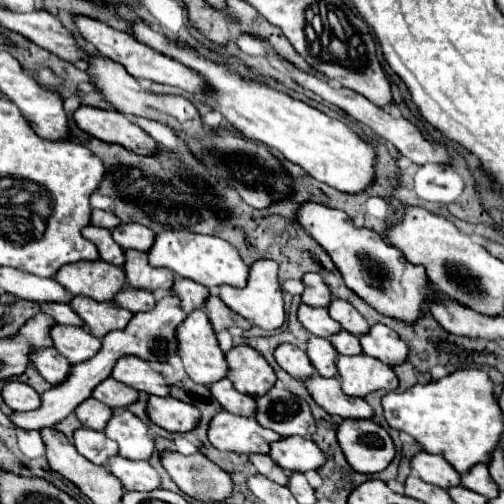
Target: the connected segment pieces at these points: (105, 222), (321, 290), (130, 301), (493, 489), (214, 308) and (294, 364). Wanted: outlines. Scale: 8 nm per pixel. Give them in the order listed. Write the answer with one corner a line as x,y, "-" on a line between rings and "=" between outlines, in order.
93,210
91,214
91,224
95,226
101,226
101,228
107,228
107,230
113,230
115,226
119,226
119,218
115,218
113,212
105,212
105,210
=
305,274
303,284
305,284
303,304
321,306
321,308
327,308
331,304
331,300
333,300
331,290
327,288
327,284
321,280
319,274
=
123,288
123,290
115,296
115,304
131,310
133,314
137,314
137,312
151,310
151,308
155,306
155,298
153,298
153,294
147,292
147,290
=
477,464
477,466
473,466
471,472
463,474
463,486
477,494
483,494
485,498
495,498
499,494
499,486
489,476
487,464
=
209,296
205,302
205,312
215,328
215,332
227,330
227,328
241,328
241,330
249,330
251,322
247,322
245,318
239,318
239,314
235,314
233,310
227,310
227,306
223,306
223,302
219,302
217,296
=
281,344
275,350
275,360
287,374
291,374
297,380
307,380
315,372
307,354
293,344

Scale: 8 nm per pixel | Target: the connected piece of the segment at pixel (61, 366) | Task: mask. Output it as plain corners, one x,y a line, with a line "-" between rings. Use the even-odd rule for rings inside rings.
45,348
45,350
37,350
31,354
33,366
37,368
37,372
51,384
61,384
65,382
65,378
71,372
71,364
67,362
67,358
63,358
55,348

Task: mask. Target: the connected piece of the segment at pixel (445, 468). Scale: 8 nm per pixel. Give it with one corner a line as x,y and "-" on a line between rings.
419,452
411,460
411,468
413,468
415,476
419,476
421,480
425,480
433,486
439,486
445,490
449,490
453,486
461,486
461,474
441,456

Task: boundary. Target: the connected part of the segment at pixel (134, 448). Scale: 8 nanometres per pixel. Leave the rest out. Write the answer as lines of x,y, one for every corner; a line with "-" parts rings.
129,410
109,420
105,436
115,440
119,444
119,454
129,460
149,460
155,452
155,440
149,436
147,424

